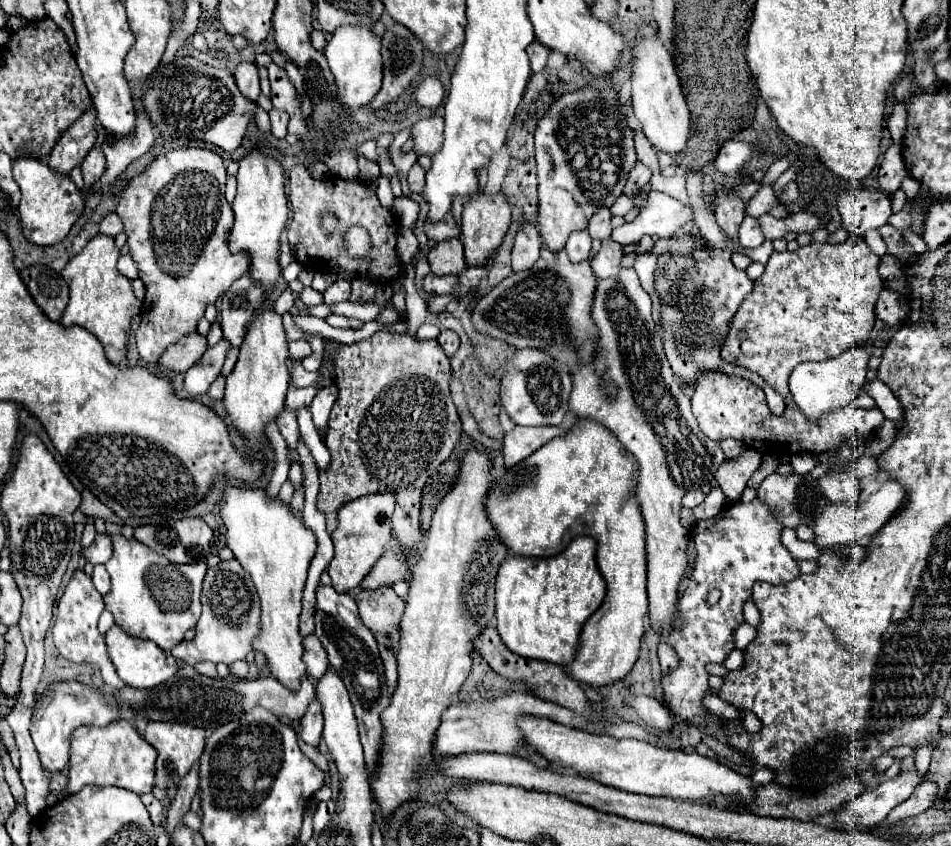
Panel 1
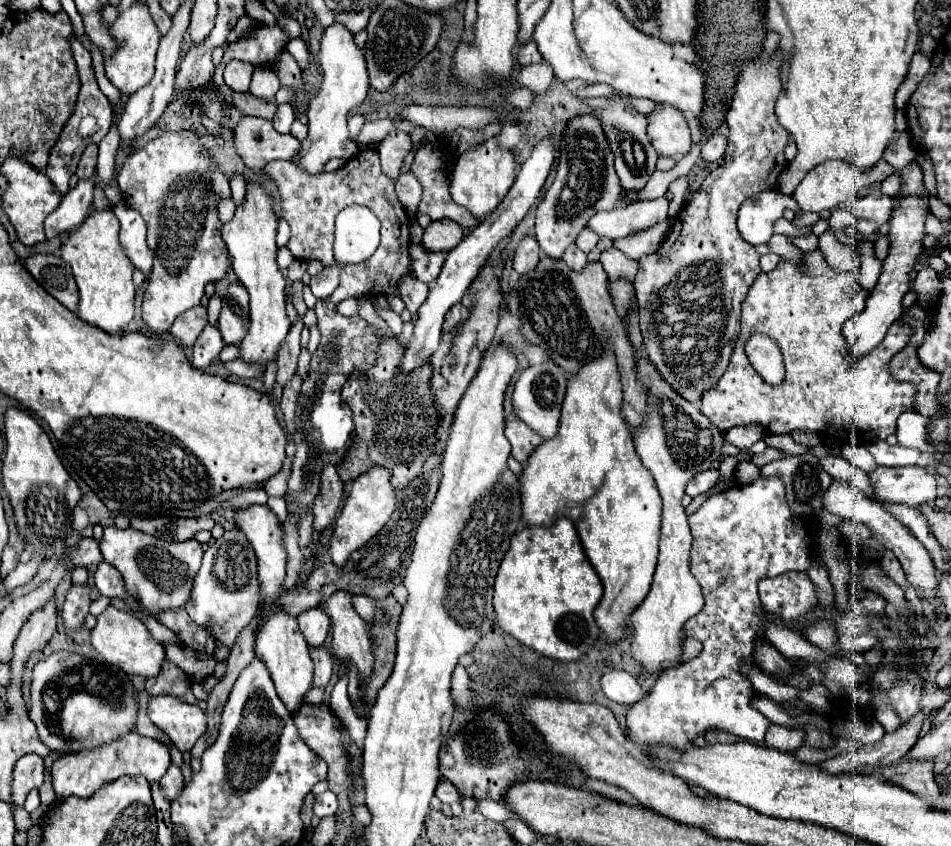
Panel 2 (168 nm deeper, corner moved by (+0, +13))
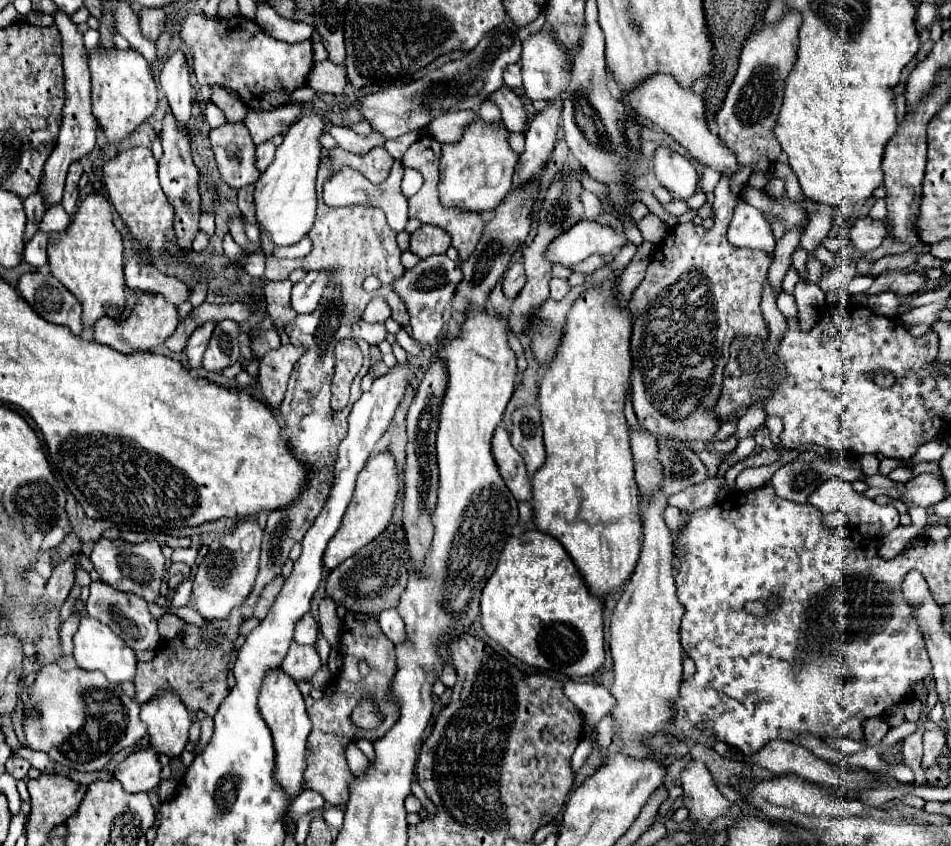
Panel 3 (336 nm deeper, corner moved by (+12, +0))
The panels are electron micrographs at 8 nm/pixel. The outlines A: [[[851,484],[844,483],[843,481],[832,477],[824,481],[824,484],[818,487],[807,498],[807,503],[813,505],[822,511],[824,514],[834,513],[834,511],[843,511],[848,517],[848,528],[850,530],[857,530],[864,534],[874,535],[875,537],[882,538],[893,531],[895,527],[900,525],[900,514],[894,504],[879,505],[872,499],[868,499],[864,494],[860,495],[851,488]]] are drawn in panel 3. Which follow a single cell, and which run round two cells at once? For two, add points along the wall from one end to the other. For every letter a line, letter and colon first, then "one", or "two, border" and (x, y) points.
A: one

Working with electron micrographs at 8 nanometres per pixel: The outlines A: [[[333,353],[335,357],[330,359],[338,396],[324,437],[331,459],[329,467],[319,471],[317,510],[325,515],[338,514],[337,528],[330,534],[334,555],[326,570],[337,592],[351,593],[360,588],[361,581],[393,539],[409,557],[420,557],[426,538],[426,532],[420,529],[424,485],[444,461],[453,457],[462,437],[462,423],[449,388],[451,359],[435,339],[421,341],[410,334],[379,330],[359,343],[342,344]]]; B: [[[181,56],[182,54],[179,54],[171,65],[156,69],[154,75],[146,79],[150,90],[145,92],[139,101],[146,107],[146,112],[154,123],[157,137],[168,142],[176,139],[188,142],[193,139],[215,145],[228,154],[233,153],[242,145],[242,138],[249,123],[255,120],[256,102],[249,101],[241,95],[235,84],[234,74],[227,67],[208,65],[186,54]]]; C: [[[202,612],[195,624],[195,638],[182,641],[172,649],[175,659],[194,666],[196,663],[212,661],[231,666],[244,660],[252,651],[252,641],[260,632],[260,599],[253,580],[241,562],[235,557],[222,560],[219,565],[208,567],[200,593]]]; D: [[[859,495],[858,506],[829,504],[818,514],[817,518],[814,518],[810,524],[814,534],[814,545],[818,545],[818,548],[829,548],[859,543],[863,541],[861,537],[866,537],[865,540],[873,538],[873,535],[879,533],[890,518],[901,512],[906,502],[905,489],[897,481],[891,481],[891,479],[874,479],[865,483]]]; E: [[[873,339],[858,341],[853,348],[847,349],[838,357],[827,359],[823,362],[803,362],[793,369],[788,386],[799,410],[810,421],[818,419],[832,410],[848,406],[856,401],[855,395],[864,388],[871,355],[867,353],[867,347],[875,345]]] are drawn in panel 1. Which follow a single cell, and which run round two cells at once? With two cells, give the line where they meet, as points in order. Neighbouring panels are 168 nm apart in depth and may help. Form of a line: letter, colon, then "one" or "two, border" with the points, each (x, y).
A: two, border (337, 512), (354, 498), (371, 492), (389, 492), (395, 500), (391, 513), (393, 538)
B: one
C: one
D: one
E: one

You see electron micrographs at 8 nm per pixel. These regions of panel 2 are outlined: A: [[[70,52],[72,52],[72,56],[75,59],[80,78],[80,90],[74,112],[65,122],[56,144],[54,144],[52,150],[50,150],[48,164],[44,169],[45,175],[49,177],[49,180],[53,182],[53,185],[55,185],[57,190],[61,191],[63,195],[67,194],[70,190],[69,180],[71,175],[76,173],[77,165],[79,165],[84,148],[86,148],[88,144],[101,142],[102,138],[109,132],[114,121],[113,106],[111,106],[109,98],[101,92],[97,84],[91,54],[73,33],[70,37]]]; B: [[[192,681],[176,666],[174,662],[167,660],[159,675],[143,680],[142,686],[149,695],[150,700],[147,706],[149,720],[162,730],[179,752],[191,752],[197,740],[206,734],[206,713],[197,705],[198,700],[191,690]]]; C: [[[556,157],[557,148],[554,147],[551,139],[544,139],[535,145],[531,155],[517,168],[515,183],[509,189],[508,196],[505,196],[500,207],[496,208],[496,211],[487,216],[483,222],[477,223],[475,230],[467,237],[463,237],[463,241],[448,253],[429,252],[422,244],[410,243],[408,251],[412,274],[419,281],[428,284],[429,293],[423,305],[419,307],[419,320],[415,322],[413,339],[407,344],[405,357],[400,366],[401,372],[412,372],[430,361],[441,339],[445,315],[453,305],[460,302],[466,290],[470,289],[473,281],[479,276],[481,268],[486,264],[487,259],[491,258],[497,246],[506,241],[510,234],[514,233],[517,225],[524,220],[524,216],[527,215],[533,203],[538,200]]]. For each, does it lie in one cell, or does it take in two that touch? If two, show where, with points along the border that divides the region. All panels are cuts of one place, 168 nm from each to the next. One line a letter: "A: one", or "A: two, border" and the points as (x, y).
A: one
B: two, border (151, 697), (160, 694), (172, 694), (183, 701), (196, 705)
C: two, border (446, 253), (440, 267), (440, 272), (428, 285)

